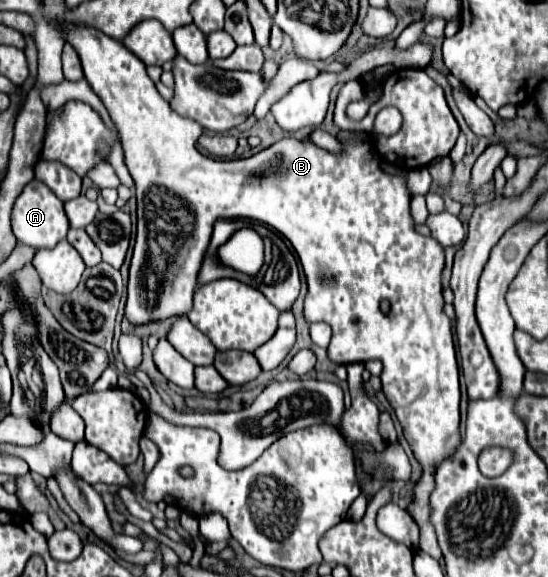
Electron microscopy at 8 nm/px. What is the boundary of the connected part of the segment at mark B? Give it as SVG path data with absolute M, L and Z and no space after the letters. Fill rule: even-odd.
M86 26L68 28L66 38L72 46L76 46L88 84L104 102L112 122L118 128L124 148L124 160L136 184L137 230L129 268L124 318L134 326L142 326L154 320L186 316L192 310L194 290L198 286L198 272L202 268L202 260L212 238L212 226L218 218L254 218L282 232L294 244L294 250L298 252L298 258L306 272L308 294L304 300L304 316L310 322L326 322L332 326L332 342L328 346L330 360L334 364L365 363L366 360L380 360L384 364L380 376L382 390L404 428L404 436L410 442L414 456L424 468L424 474L414 488L414 502L408 506L408 512L420 528L420 550L440 560L442 552L434 534L434 526L430 524L428 496L434 488L436 466L444 458L448 458L448 454L452 454L452 450L462 439L458 412L460 371L453 321L444 314L444 248L438 240L426 238L416 232L410 216L410 192L404 178L382 172L374 146L368 142L350 142L348 150L336 156L314 144L284 138L250 158L212 160L200 154L196 148L196 136L202 134L200 124L176 114L170 108L170 104L158 94L154 82L146 74L146 66L126 46L122 46L122 42L116 42L110 36L98 32L96 28ZM148 216L162 216L166 222L170 222L172 218L174 222L178 222L176 218L186 216L190 220L186 226L192 228L182 242L174 262L166 268L166 276L162 278L154 310L148 310L148 306L142 304L142 288L138 282L138 276L144 274L142 270L148 256ZM382 298L390 300L390 314L380 312Z

